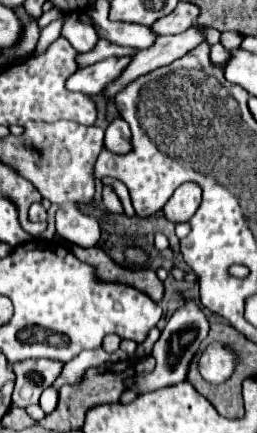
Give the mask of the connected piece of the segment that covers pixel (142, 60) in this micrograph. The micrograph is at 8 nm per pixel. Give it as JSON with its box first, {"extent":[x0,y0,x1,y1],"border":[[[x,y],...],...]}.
{"extent":[102,28,204,98],"border":[[[188,28],[186,32],[176,34],[176,36],[158,36],[154,40],[154,46],[140,50],[130,60],[126,70],[122,70],[122,78],[118,78],[118,82],[110,82],[110,86],[106,86],[106,94],[102,94],[102,96],[114,98],[114,94],[118,94],[126,84],[136,80],[138,76],[142,76],[154,68],[166,66],[166,64],[174,62],[176,58],[182,58],[186,52],[190,52],[200,42],[204,42],[204,36],[196,28]]]}

